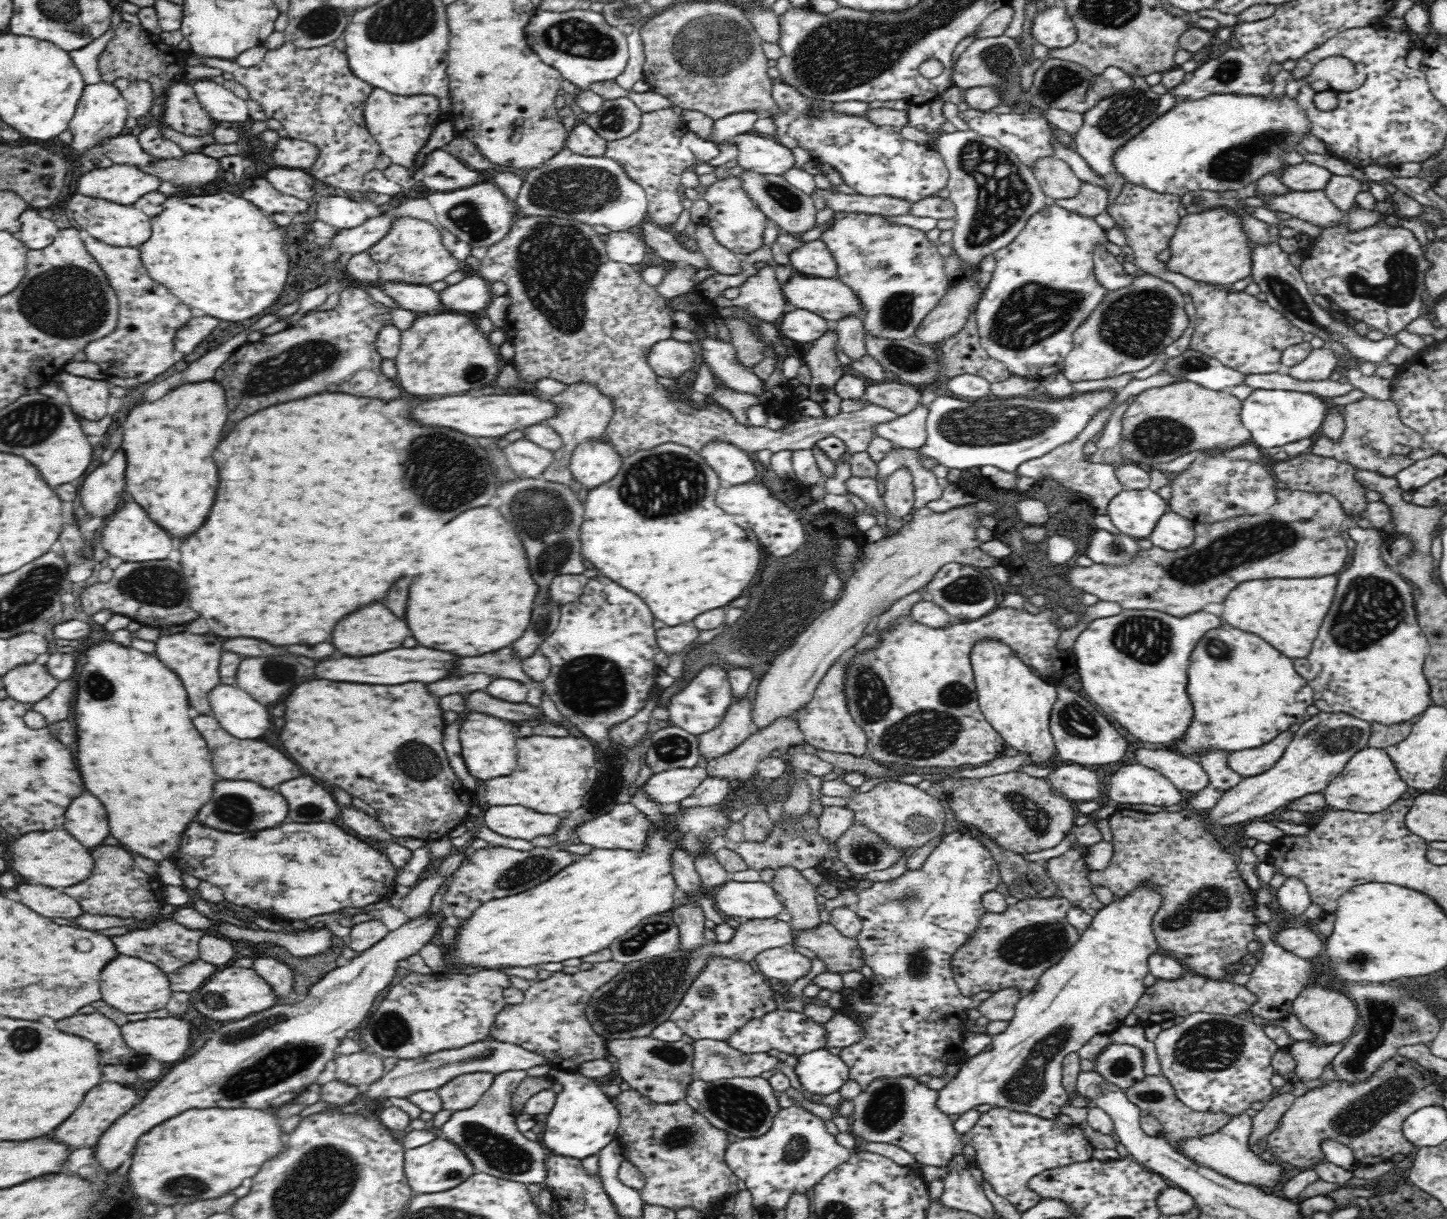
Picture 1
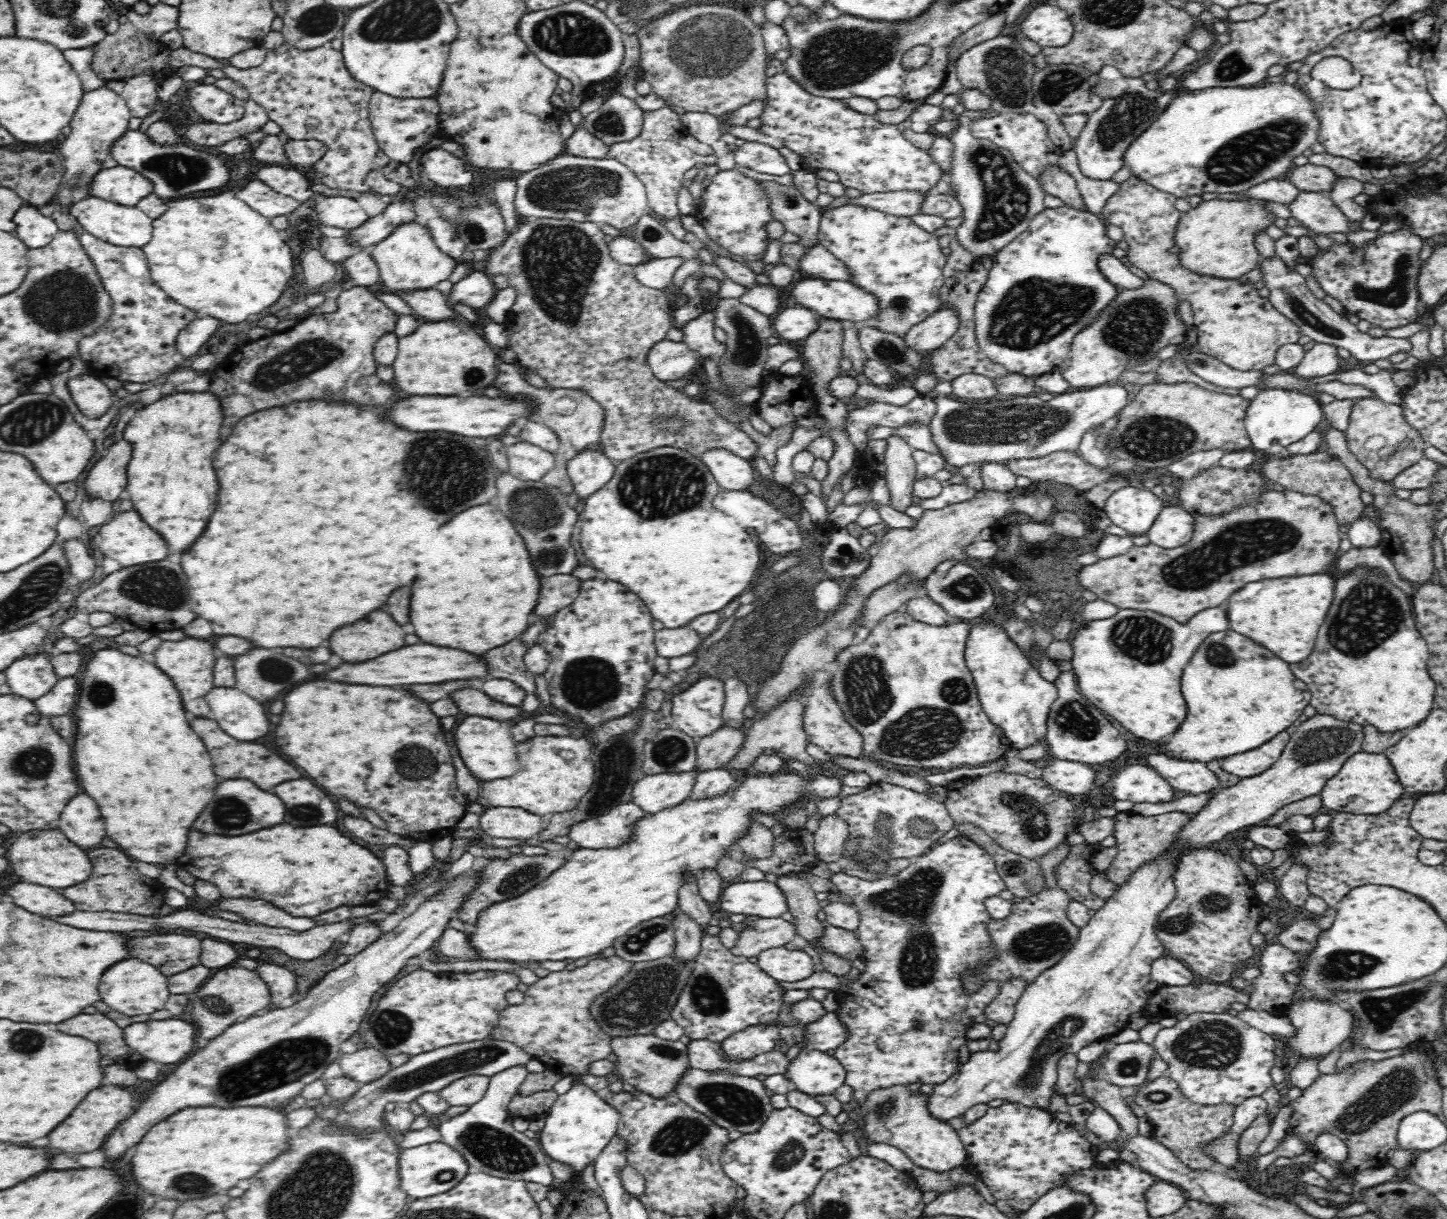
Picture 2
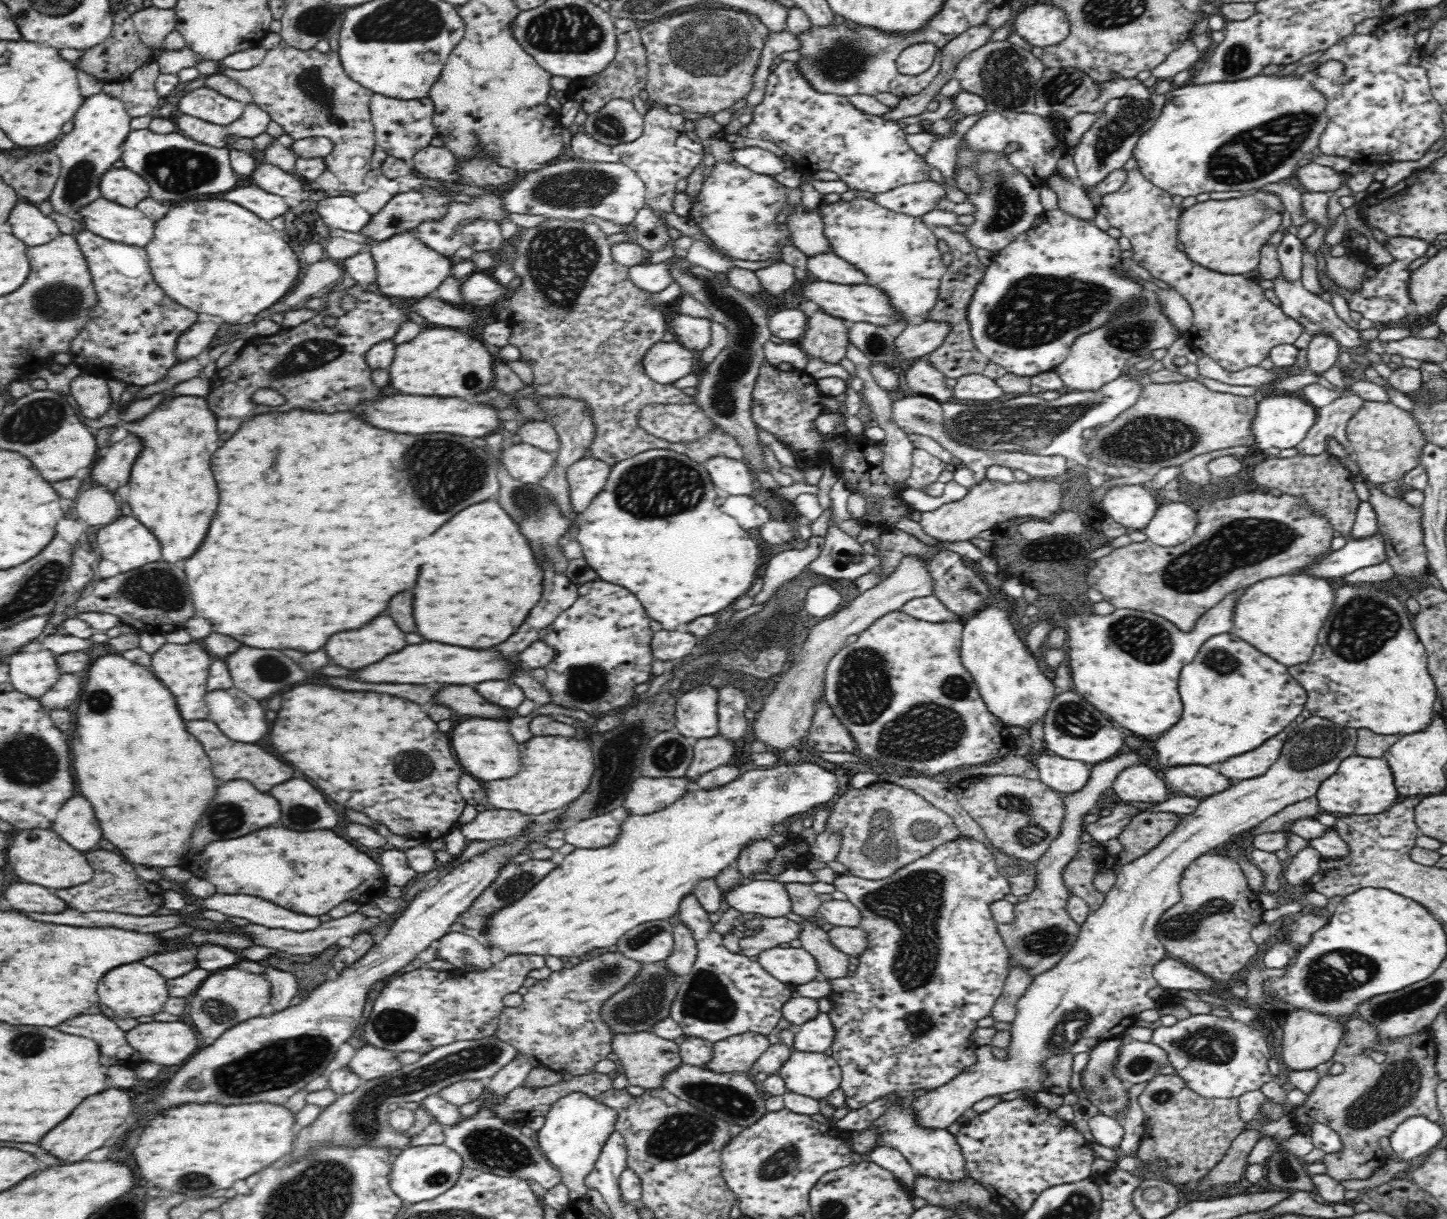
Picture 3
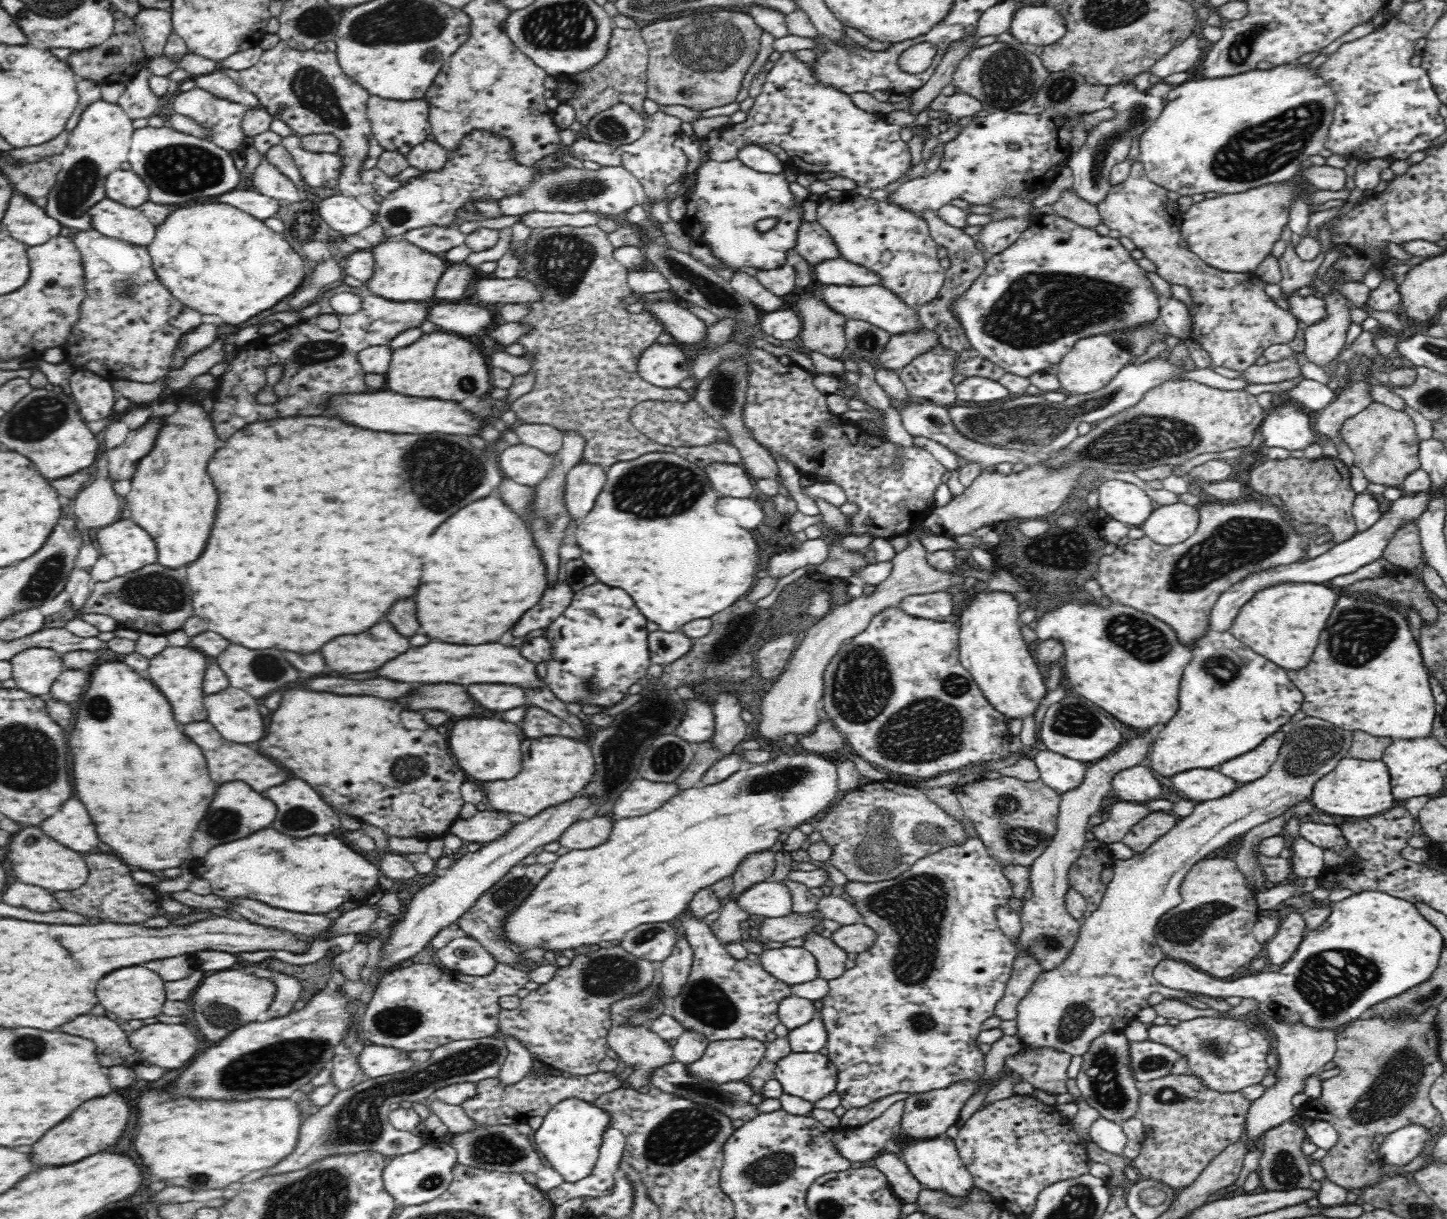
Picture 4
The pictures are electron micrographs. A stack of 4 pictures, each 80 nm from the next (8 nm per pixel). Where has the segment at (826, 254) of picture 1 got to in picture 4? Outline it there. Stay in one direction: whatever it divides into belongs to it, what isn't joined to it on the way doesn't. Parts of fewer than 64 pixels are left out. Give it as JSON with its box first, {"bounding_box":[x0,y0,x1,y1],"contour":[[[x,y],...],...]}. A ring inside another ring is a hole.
{"bounding_box":[811,258,881,286],"contour":[[[826,258],[818,264],[811,265],[816,283],[838,286],[872,286],[880,284],[881,276],[864,266],[844,258]]]}

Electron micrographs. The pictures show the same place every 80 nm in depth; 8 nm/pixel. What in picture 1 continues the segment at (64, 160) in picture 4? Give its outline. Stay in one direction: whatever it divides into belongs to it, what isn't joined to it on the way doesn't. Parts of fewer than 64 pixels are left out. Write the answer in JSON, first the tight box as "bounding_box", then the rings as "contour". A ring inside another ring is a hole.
{"bounding_box":[69,81,129,157],"contour":[[[101,81],[84,87],[76,114],[69,122],[69,131],[73,136],[73,140],[69,144],[70,148],[72,148],[72,156],[81,157],[90,150],[95,151],[102,142],[117,137],[125,129],[124,122],[129,116],[127,109],[126,99],[123,97],[121,90],[113,83]]]}

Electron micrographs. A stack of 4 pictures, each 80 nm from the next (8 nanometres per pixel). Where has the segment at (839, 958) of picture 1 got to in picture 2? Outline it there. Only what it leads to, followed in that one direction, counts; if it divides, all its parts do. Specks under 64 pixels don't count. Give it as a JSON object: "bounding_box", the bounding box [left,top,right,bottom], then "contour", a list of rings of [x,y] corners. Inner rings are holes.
{"bounding_box":[808,925,864,963],"contour":[[[834,925],[825,926],[824,934],[808,942],[808,946],[820,953],[824,951],[834,953],[851,963],[856,959],[862,959],[864,952],[864,947],[854,932]]]}

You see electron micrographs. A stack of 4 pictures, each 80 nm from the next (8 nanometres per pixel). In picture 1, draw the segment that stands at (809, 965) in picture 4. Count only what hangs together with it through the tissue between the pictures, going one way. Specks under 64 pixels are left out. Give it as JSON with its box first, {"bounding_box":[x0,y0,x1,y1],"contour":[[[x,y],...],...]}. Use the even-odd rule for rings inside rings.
{"bounding_box":[754,946,813,984],"contour":[[[787,946],[764,950],[754,960],[757,968],[766,976],[786,980],[789,984],[806,976],[813,964],[804,954]]]}

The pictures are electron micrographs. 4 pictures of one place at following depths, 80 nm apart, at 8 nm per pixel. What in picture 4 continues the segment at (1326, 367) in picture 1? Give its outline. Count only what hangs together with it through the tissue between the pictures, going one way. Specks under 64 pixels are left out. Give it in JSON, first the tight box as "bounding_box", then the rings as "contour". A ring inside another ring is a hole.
{"bounding_box":[1301,291,1351,368],"contour":[[[1339,291],[1325,295],[1323,299],[1327,306],[1324,322],[1318,322],[1301,333],[1306,340],[1303,352],[1310,362],[1322,368],[1328,366],[1345,348],[1344,342],[1351,320],[1351,303]]]}

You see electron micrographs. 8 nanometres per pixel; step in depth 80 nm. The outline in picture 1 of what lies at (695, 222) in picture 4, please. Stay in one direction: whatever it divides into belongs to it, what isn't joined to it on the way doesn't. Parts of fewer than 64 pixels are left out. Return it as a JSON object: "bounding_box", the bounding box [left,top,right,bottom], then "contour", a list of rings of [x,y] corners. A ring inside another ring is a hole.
{"bounding_box":[702,176,767,257],"contour":[[[729,176],[728,180],[721,179],[719,178],[714,186],[706,188],[706,193],[702,196],[711,208],[710,214],[703,219],[703,222],[713,228],[714,236],[722,246],[744,257],[763,245],[762,233],[767,218],[758,209],[758,205],[754,205],[754,201],[746,195],[738,177]]]}

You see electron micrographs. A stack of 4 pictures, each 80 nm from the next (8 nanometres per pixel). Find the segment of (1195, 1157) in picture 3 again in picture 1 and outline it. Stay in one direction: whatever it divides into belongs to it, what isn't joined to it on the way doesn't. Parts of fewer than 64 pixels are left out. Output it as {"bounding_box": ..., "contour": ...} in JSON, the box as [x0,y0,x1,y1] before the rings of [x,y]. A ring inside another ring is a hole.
{"bounding_box":[1123,1074,1231,1147],"contour":[[[1161,1074],[1145,1076],[1143,1081],[1136,1082],[1136,1084],[1123,1091],[1130,1102],[1139,1106],[1141,1110],[1148,1110],[1149,1114],[1152,1114],[1160,1121],[1160,1124],[1163,1125],[1162,1136],[1171,1147],[1176,1147],[1179,1144],[1179,1140],[1188,1138],[1188,1136],[1212,1134],[1212,1132],[1216,1132],[1220,1127],[1231,1121],[1230,1115],[1226,1113],[1200,1113],[1189,1109],[1174,1095],[1174,1090],[1168,1078]]]}

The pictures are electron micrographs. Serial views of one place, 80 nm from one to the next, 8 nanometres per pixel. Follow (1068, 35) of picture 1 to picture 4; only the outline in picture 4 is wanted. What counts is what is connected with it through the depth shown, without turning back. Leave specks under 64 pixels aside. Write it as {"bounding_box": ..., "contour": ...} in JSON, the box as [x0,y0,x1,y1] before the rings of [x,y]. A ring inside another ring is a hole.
{"bounding_box":[1009,6,1067,47],"contour":[[[1052,6],[1020,7],[1011,20],[1009,30],[1028,47],[1046,47],[1058,42],[1067,31],[1064,17]]]}

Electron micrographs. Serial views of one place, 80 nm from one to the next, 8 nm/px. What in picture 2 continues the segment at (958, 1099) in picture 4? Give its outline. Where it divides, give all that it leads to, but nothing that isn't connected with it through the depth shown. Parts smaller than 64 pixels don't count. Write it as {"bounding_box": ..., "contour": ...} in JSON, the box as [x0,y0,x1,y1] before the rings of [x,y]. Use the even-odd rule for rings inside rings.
{"bounding_box":[928,713,1364,1120],"contour":[[[1317,713],[1311,718],[1303,718],[1297,723],[1297,729],[1290,733],[1289,743],[1279,759],[1262,774],[1241,778],[1234,786],[1220,789],[1211,798],[1212,802],[1208,802],[1208,806],[1196,813],[1180,831],[1181,842],[1187,844],[1185,848],[1210,846],[1230,832],[1263,823],[1292,802],[1319,795],[1324,785],[1339,773],[1346,759],[1362,751],[1364,735],[1362,724],[1340,720],[1331,714]],[[1172,849],[1167,855],[1160,857],[1157,861],[1146,863],[1141,869],[1138,869],[1134,874],[1130,875],[1128,882],[1125,882],[1113,896],[1104,903],[1104,906],[1097,910],[1094,916],[1088,921],[1086,926],[1080,928],[1079,937],[1076,944],[1072,946],[1070,950],[1057,962],[1054,966],[1043,970],[1042,974],[1031,984],[1025,988],[1022,996],[1018,999],[1015,1005],[1014,1019],[1007,1025],[1006,1035],[998,1041],[998,1050],[993,1053],[980,1052],[972,1053],[968,1062],[960,1065],[960,1070],[951,1075],[943,1084],[936,1085],[934,1091],[928,1099],[928,1110],[930,1114],[933,1114],[936,1118],[941,1120],[950,1120],[950,1118],[956,1118],[956,1116],[962,1116],[969,1108],[976,1105],[986,1105],[992,1100],[1004,1100],[1006,1103],[1018,1103],[1028,1108],[1040,1109],[1042,1111],[1048,1111],[1050,1106],[1050,1099],[1056,1095],[1060,1095],[1056,1091],[1056,1084],[1058,1084],[1058,1063],[1062,1056],[1066,1054],[1077,1054],[1082,1048],[1088,1046],[1095,1040],[1109,1039],[1112,1035],[1118,1034],[1123,1028],[1128,1025],[1129,1017],[1135,1012],[1141,1012],[1141,1009],[1146,1005],[1148,1000],[1148,994],[1144,990],[1146,982],[1150,982],[1151,964],[1163,955],[1167,954],[1164,945],[1159,941],[1156,936],[1155,922],[1160,914],[1167,906],[1172,902],[1172,898],[1176,896],[1176,885],[1172,881],[1172,872],[1174,872],[1174,862],[1176,862],[1176,856],[1178,852],[1183,851],[1178,849]]]}

